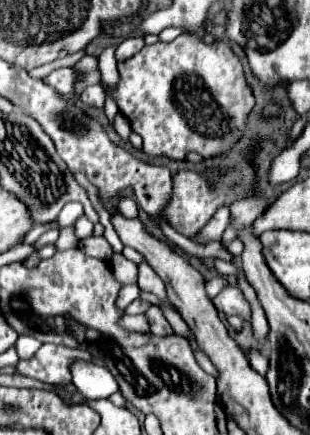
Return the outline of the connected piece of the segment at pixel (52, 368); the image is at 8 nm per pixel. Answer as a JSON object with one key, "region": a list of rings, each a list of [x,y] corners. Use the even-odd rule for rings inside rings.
{"region":[[[41,345],[41,349],[35,353],[33,359],[29,361],[19,361],[17,373],[39,379],[43,383],[71,383],[71,373],[69,373],[69,363],[73,359],[91,359],[89,351],[83,349],[71,349],[63,345]]]}

